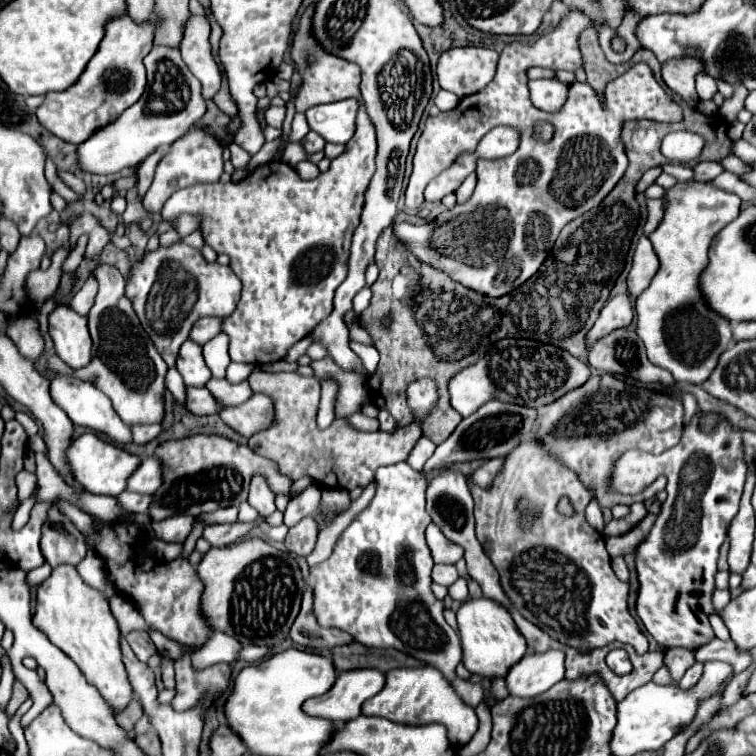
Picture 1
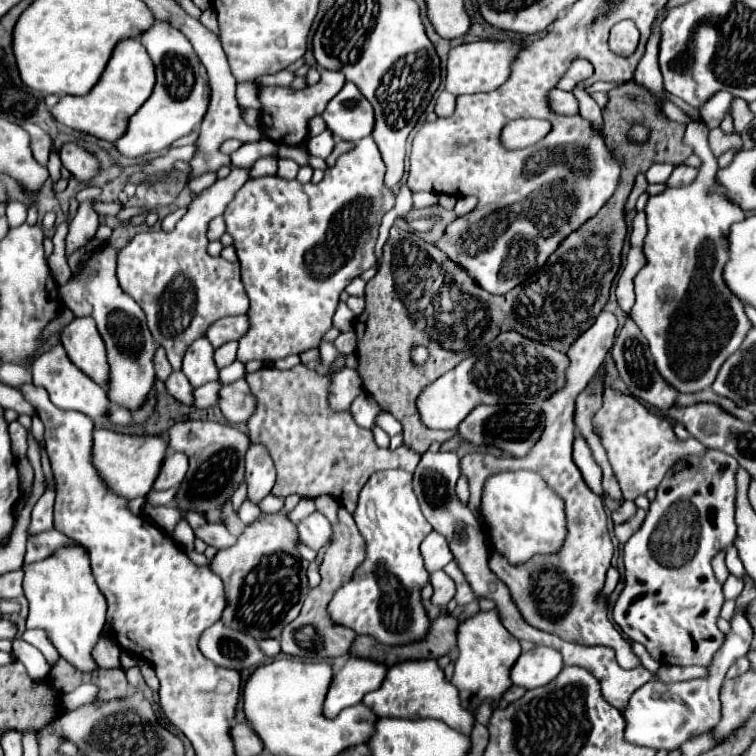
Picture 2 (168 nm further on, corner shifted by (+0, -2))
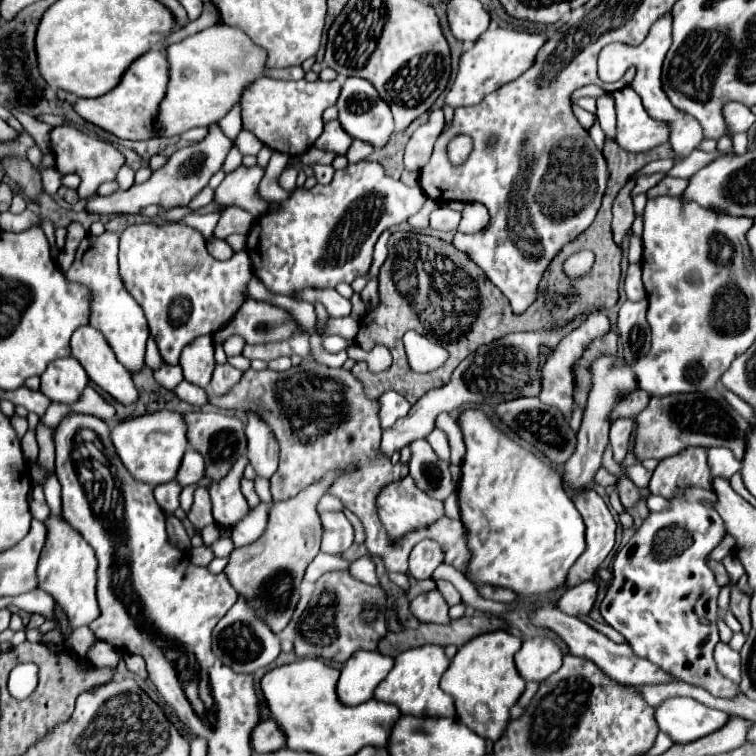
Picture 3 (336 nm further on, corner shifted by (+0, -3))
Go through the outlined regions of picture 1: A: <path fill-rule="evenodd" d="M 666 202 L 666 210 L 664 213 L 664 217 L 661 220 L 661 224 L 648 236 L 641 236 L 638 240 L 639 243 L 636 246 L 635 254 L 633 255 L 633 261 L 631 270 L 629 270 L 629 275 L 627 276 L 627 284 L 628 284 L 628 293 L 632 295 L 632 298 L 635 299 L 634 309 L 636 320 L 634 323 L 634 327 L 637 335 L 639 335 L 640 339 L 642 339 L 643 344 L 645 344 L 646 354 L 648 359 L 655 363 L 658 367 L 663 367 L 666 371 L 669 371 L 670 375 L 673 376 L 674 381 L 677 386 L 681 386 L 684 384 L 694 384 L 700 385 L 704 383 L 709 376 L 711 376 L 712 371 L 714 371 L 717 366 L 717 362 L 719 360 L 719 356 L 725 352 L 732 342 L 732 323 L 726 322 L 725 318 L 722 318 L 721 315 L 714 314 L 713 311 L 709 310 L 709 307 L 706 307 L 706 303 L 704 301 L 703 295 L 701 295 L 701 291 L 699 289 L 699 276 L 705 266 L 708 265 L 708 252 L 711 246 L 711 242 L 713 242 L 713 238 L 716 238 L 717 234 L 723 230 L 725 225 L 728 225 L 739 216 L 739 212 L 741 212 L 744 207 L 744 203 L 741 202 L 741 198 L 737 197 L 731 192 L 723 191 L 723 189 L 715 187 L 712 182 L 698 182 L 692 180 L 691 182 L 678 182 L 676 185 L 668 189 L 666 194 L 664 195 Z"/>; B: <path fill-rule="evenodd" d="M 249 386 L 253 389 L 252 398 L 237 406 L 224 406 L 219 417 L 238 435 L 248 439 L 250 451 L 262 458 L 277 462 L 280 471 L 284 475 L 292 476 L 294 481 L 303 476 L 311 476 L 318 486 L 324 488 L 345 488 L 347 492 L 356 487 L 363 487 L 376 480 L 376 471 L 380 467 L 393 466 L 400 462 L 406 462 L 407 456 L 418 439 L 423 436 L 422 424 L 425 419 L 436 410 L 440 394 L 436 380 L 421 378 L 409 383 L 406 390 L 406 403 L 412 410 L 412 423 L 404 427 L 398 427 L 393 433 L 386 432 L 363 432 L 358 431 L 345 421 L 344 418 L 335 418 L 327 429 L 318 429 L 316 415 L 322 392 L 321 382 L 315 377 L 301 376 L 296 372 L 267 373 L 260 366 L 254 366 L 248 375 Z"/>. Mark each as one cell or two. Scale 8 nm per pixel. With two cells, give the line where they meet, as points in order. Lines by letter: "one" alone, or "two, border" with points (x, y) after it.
A: two, border (648, 236), (659, 265), (651, 281), (635, 299)
B: two, border (254, 392), (262, 392), (272, 398), (275, 420), (270, 426), (256, 432), (248, 440)

